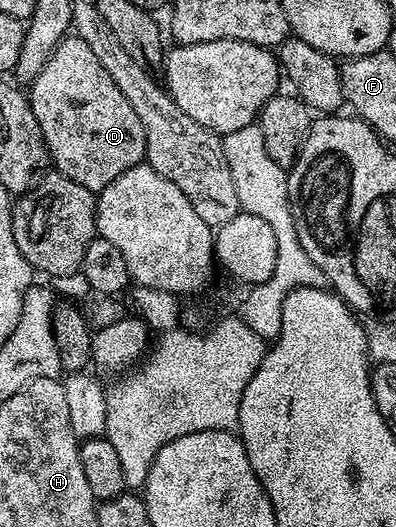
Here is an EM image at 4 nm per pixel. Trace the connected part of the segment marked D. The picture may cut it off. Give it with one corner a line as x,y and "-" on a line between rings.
66,35
51,54
47,66
43,66
43,70
33,79
27,95
35,122
39,122
39,130
43,130
52,167
71,178
71,182
79,182
79,186
87,186
97,194
115,182
119,174
145,160
145,131
143,122
139,122
139,114
131,110
131,102
123,98
123,90
115,86
111,74
103,70
103,62
95,58
95,53
87,47
83,38

